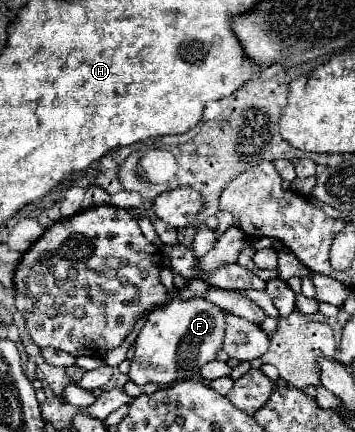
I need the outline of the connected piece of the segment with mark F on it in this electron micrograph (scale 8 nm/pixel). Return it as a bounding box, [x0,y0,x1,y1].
[128,299,224,387]

